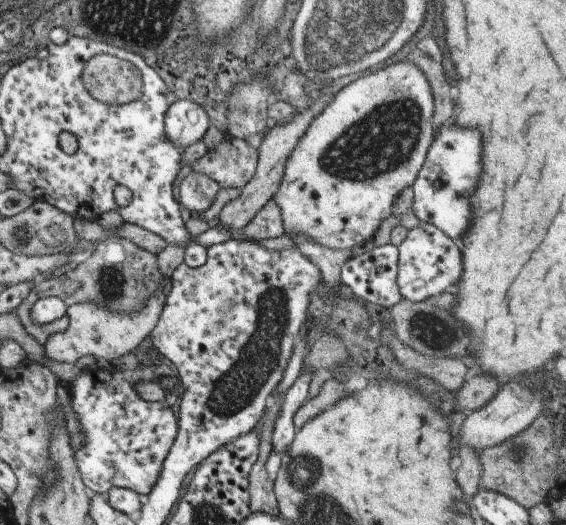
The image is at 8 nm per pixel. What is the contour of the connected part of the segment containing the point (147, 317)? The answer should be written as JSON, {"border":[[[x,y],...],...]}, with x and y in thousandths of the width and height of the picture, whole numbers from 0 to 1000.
{"border":[[[286,531],[283,547],[261,570],[244,596],[205,596],[164,577],[136,577],[117,590],[122,621],[111,632],[92,636],[76,657],[78,672],[87,688],[102,691],[134,691],[147,680],[166,686],[171,699],[193,703],[200,686],[231,672],[267,636],[286,596],[293,568],[300,556],[302,533]]]}

